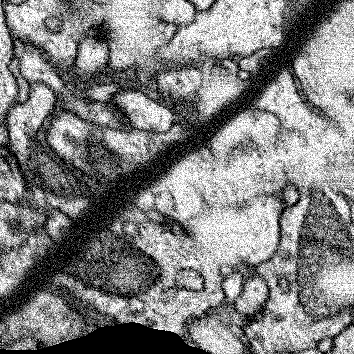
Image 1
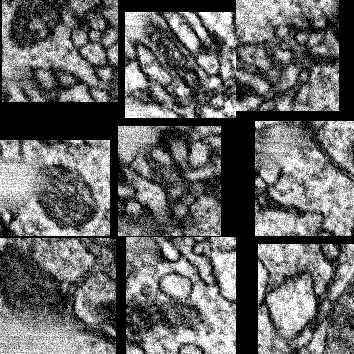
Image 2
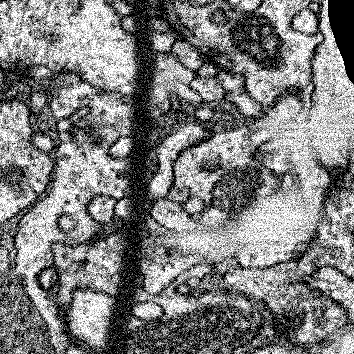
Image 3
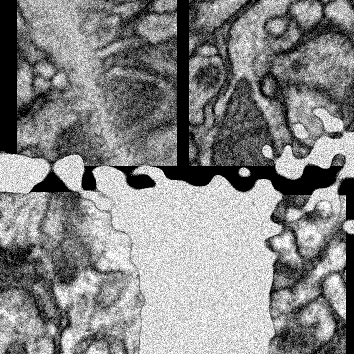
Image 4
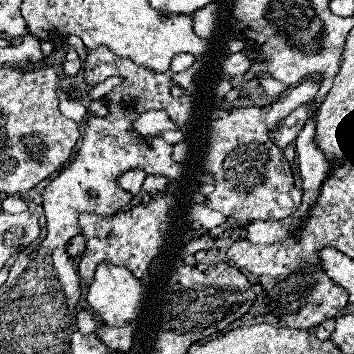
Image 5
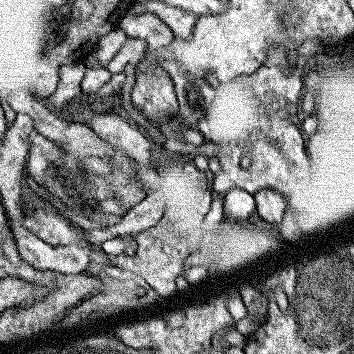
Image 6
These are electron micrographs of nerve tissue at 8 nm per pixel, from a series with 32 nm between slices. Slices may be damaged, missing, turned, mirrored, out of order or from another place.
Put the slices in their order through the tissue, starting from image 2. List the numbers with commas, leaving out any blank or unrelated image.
2, 5, 3, 6, 4, 1

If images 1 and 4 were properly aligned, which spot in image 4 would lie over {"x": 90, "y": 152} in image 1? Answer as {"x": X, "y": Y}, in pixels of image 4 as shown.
{"x": 301, "y": 337}

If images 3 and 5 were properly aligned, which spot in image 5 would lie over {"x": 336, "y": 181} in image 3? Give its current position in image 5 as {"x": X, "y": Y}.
{"x": 336, "y": 162}

